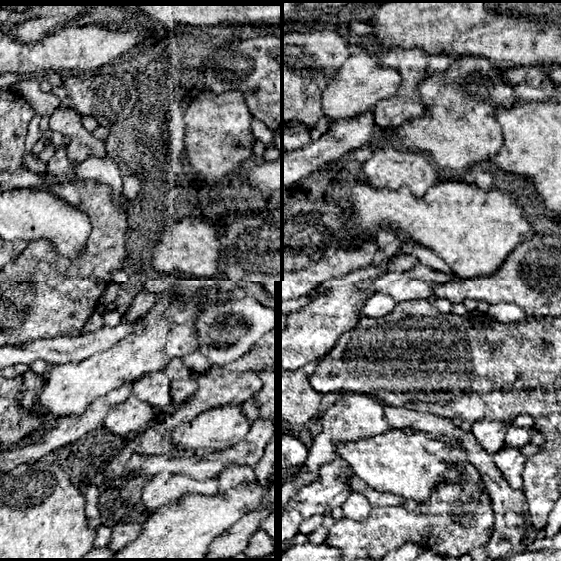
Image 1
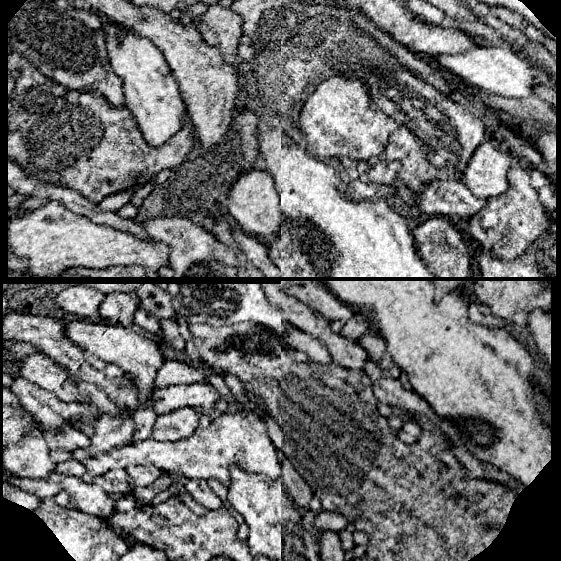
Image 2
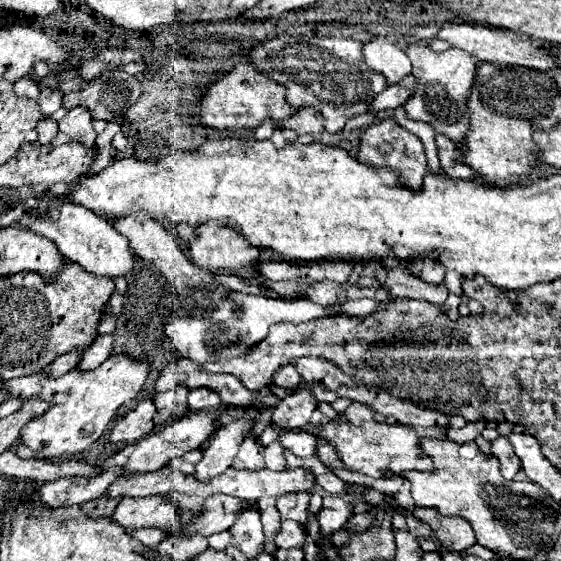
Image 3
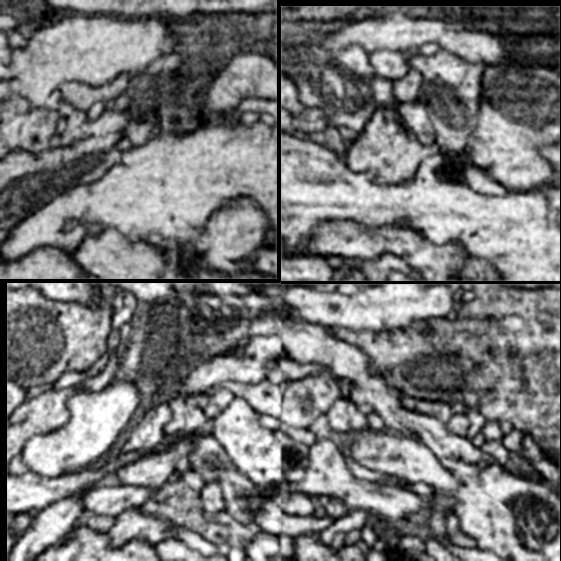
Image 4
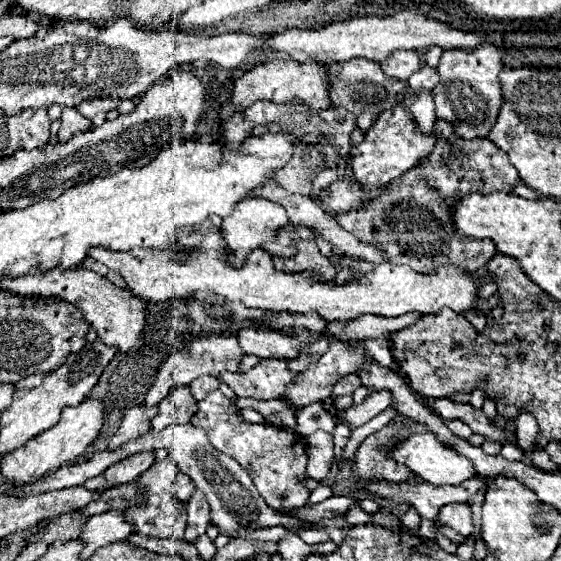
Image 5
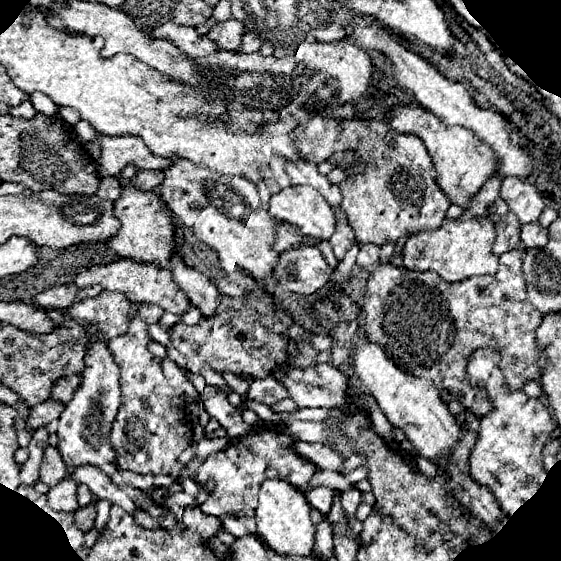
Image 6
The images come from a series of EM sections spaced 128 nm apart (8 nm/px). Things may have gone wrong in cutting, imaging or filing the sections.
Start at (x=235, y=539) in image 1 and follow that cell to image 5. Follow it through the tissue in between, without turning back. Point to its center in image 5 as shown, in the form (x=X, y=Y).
(x=438, y=464)

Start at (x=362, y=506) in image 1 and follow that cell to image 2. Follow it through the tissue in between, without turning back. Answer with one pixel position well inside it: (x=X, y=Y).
(x=198, y=490)

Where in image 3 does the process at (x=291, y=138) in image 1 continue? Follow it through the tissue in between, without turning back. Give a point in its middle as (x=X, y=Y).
(x=307, y=121)

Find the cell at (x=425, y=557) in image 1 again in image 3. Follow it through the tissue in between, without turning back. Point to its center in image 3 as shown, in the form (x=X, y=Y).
(x=409, y=553)

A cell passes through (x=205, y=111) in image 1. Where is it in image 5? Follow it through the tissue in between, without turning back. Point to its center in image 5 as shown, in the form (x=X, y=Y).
(x=282, y=81)

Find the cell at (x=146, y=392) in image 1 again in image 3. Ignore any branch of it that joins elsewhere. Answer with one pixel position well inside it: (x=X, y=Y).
(x=172, y=405)

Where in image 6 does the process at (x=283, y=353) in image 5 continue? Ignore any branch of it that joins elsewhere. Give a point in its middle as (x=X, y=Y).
(x=202, y=293)

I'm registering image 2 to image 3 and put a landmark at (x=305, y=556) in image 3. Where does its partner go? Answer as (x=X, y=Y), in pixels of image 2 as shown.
(x=128, y=512)

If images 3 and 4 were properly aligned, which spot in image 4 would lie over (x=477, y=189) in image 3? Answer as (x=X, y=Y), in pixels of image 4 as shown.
(x=470, y=189)

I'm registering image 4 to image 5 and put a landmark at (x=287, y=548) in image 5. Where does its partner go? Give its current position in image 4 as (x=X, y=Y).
(x=292, y=556)

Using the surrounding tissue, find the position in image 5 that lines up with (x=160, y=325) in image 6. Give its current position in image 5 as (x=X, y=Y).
(x=219, y=388)

